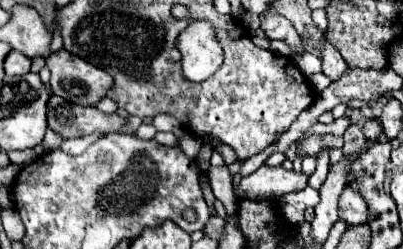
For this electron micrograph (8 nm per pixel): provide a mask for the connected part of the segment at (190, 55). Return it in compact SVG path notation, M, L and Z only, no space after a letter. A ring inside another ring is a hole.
M210 21L190 23L178 37L178 51L182 55L182 71L188 81L204 81L224 61L222 47L214 35Z

